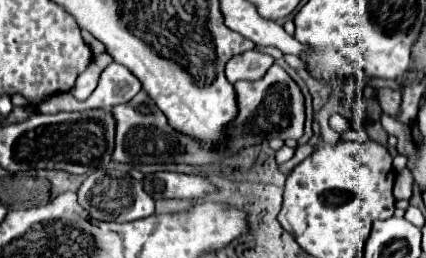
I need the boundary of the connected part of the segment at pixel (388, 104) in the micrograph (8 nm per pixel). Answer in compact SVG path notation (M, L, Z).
M382 87L382 89L376 89L374 91L374 95L376 95L376 101L380 103L380 107L382 107L382 111L386 111L388 115L396 115L396 111L400 109L400 99L402 99L402 95L398 93L398 91L394 91L394 89L390 89L390 87Z

